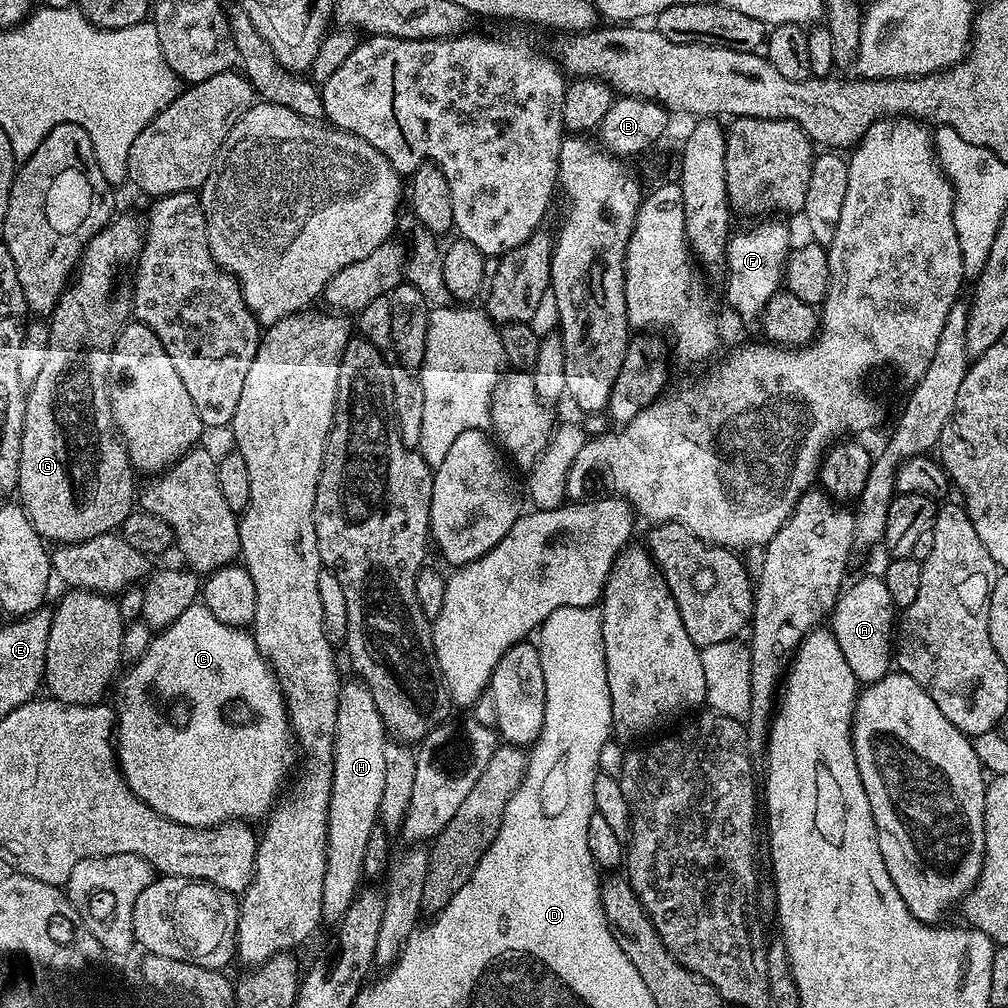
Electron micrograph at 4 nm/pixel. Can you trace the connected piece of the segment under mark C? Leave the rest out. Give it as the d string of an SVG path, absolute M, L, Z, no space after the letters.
M197 602L182 610L182 614L178 614L178 618L169 628L153 635L150 650L146 650L146 654L142 654L142 658L135 660L129 668L132 669L125 676L123 673L119 677L120 693L117 694L116 700L114 699L114 747L120 773L124 775L124 780L133 794L142 802L146 802L146 806L150 806L159 816L165 816L191 828L214 828L217 824L229 823L233 818L248 818L244 816L267 817L293 771L292 759L297 759L298 752L294 747L292 728L288 725L288 708L284 705L280 684L276 681L272 667L258 650L251 631L226 626L226 622L218 622L218 618L214 618L214 614L210 614L210 610L204 607L203 603Z

